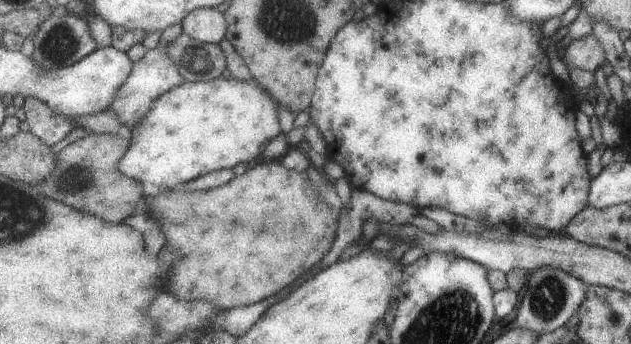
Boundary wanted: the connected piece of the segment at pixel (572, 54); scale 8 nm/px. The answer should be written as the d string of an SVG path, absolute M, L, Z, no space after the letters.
M594 33L586 35L572 43L560 53L566 65L578 67L578 69L590 70L595 72L602 69L606 59L606 51L594 37Z

